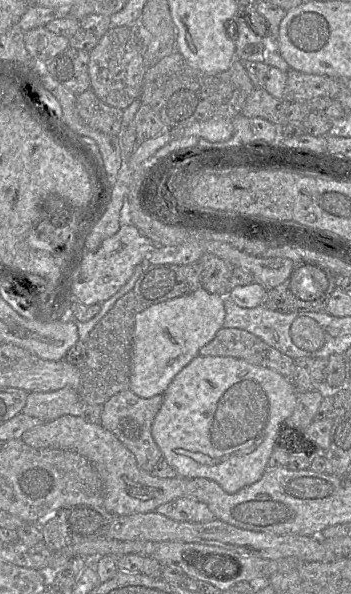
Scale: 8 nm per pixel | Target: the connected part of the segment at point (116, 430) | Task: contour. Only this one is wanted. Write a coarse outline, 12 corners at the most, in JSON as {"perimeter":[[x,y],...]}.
{"perimeter":[[130,389],[102,405],[101,425],[151,472],[163,458],[152,424],[164,395]]}

